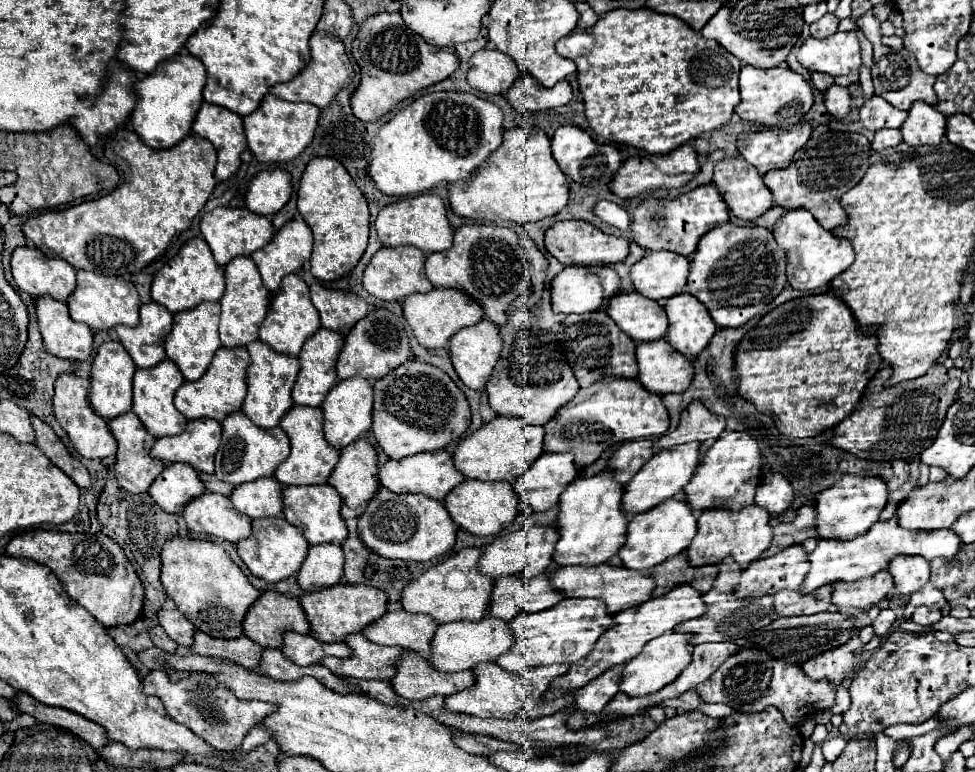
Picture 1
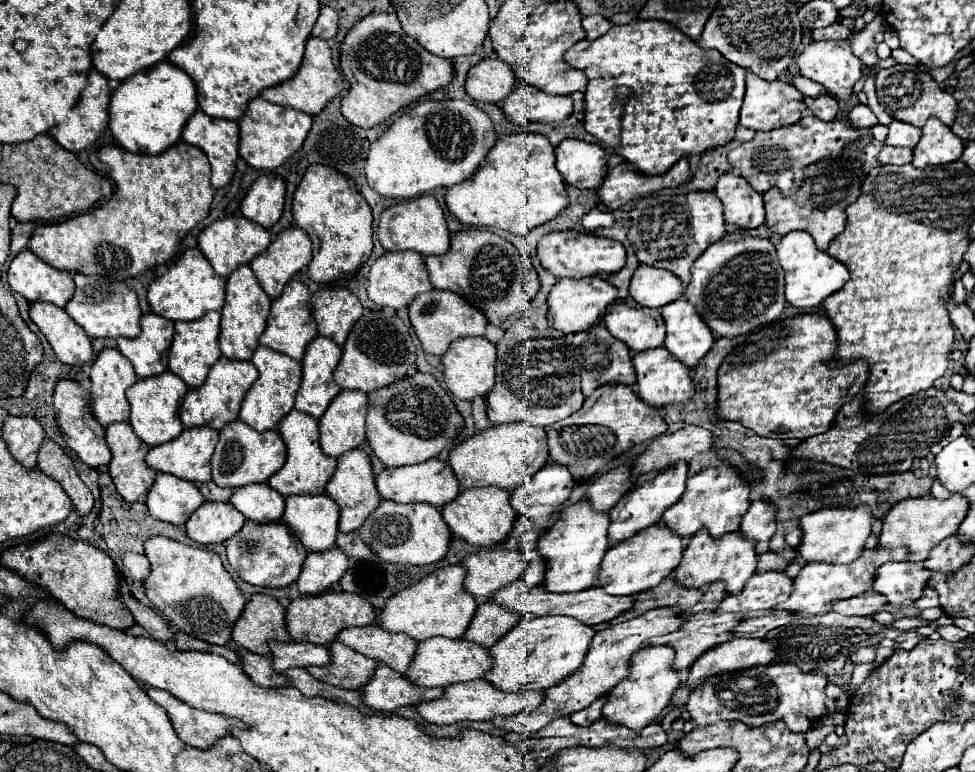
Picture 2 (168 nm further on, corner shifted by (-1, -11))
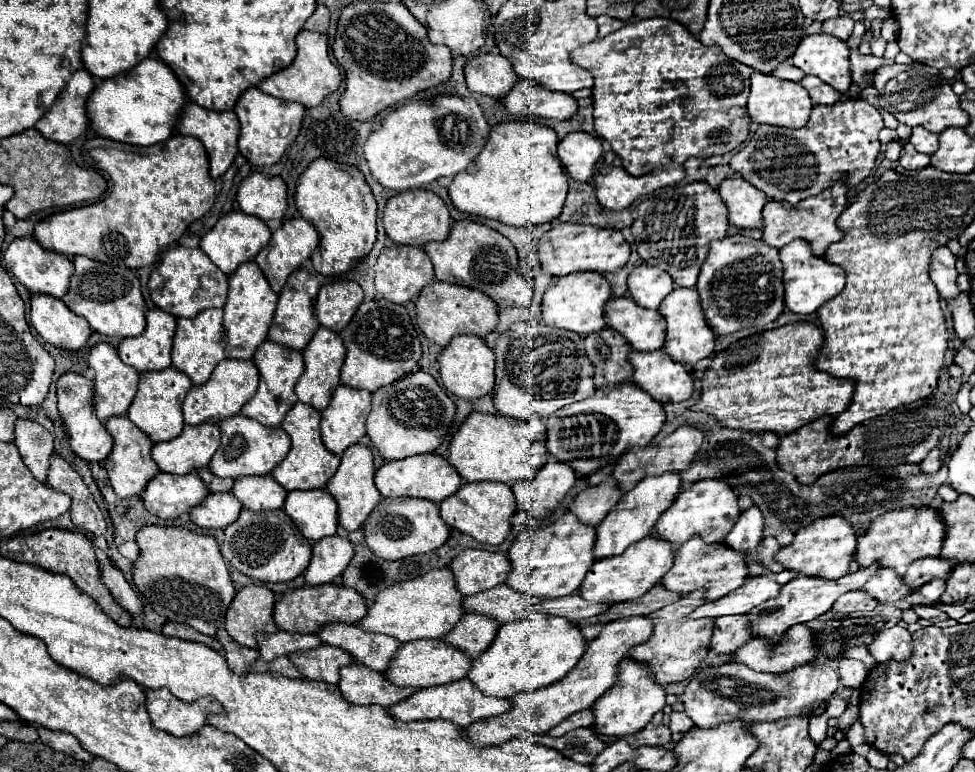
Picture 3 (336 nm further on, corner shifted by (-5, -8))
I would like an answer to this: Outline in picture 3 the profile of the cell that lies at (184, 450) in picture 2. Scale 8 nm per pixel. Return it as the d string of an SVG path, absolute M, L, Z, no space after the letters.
M217 423L185 425L179 437L155 443L151 455L161 471L187 475L189 471L209 465L213 453L219 449L219 439L221 433Z

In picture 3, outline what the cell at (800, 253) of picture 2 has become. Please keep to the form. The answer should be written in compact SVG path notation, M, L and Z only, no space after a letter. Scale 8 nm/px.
M791 241L785 249L779 251L783 265L783 285L785 285L785 307L799 315L815 313L825 301L841 293L845 285L845 273L839 265L825 263L823 257L813 257L805 241Z

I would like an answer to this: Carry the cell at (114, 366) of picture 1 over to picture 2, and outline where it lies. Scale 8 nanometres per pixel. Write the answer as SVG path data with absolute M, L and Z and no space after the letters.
M103 348L99 356L95 358L91 366L91 408L93 416L101 426L109 426L113 422L127 422L129 420L129 400L127 400L127 388L137 382L137 374L131 366L131 362L115 348Z

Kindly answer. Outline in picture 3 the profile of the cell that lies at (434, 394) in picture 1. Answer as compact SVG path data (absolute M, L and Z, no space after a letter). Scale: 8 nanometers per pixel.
M417 371L373 393L373 407L367 417L367 435L385 461L405 459L419 453L433 453L447 435L453 417L455 403L429 373Z

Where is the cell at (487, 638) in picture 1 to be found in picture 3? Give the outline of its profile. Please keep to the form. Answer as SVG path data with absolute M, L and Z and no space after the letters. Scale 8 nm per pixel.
M419 639L403 643L389 661L385 677L399 687L437 687L457 679L467 677L467 669L471 669L469 657L457 653L457 649L447 649L441 639Z

